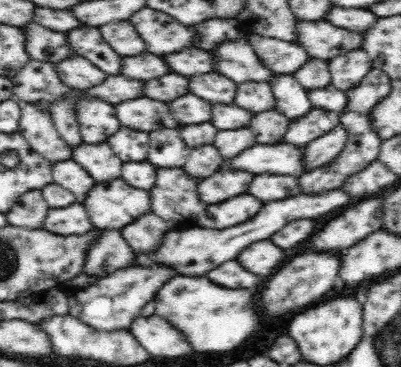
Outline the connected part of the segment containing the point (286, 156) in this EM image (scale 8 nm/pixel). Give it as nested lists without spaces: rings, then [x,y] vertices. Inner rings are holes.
[[[255,144],[249,150],[243,150],[237,158],[227,162],[227,170],[245,170],[253,174],[303,174],[301,160],[302,148],[291,144]]]

